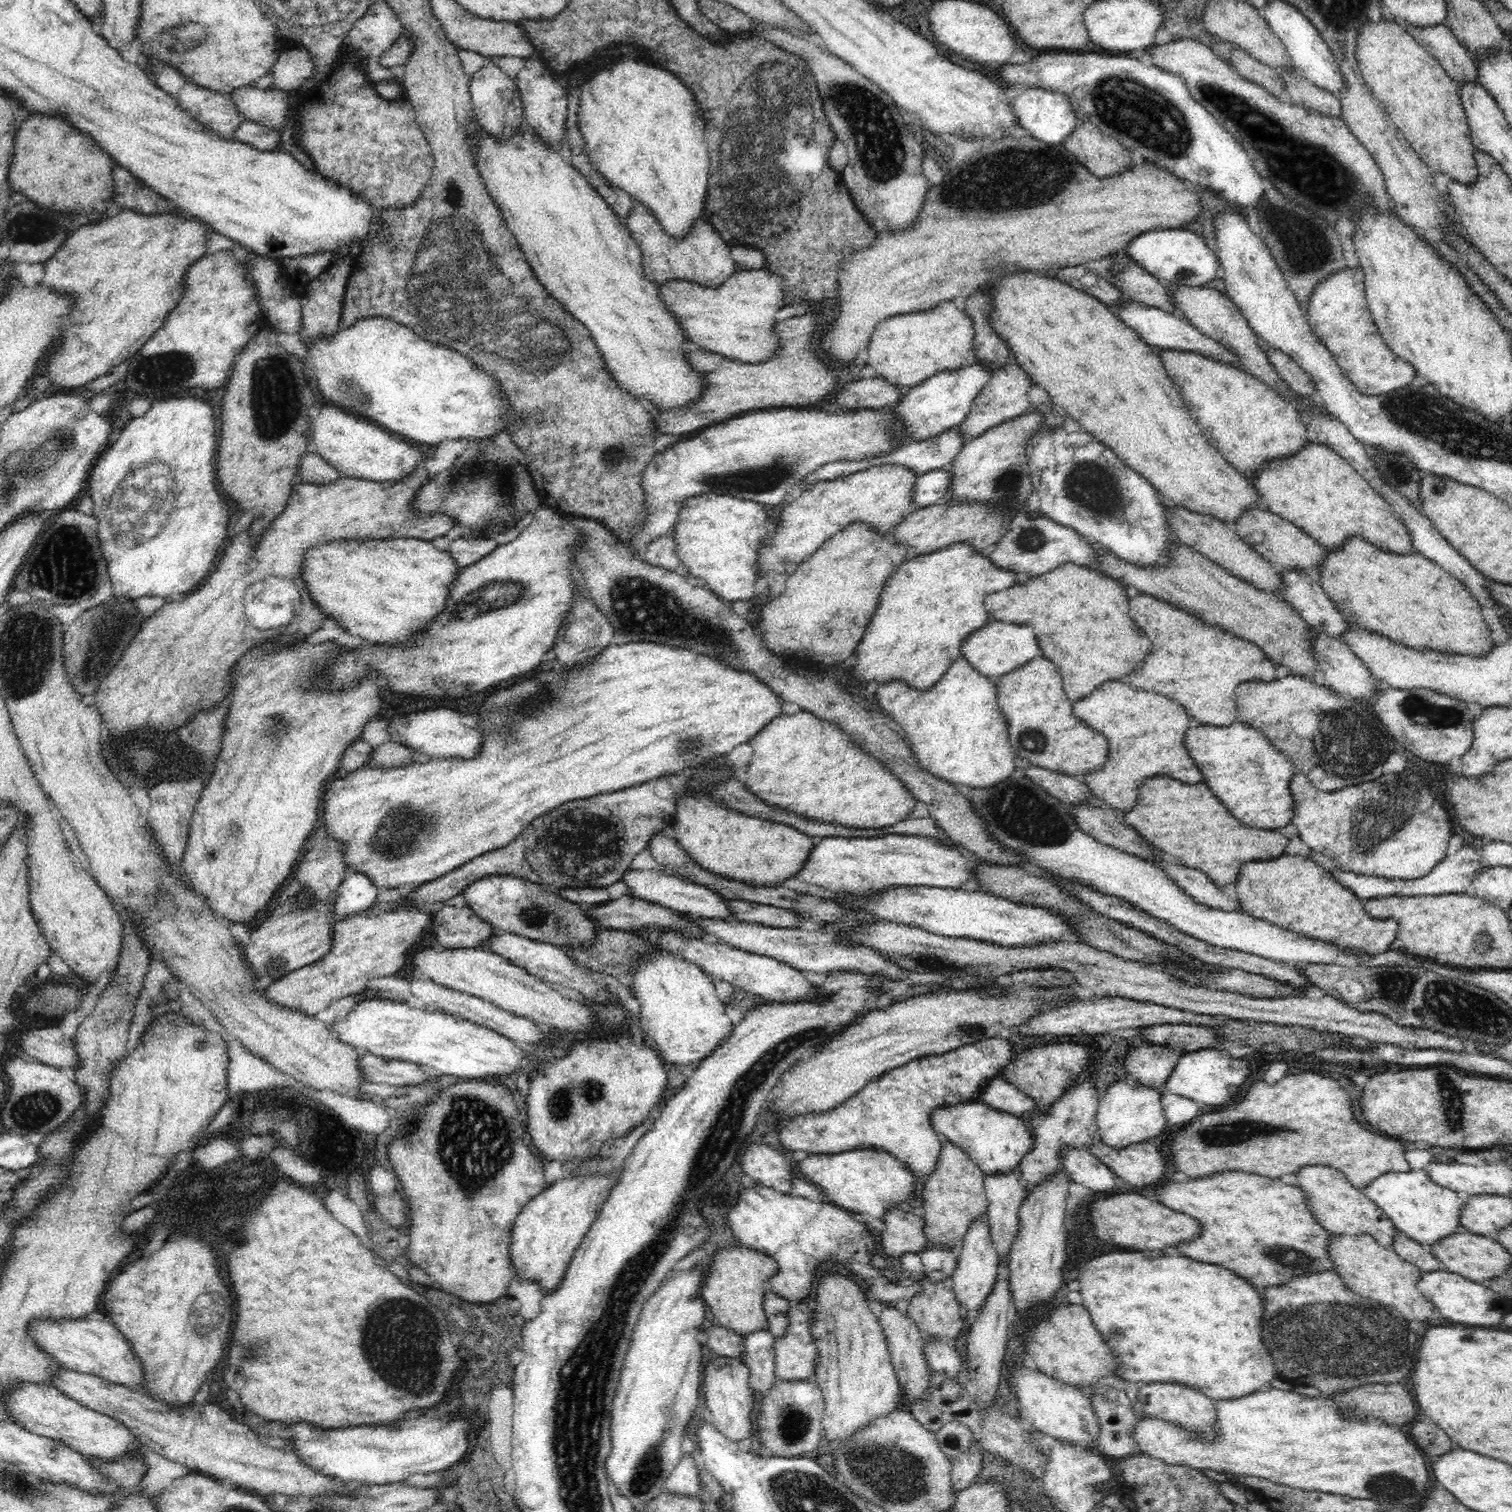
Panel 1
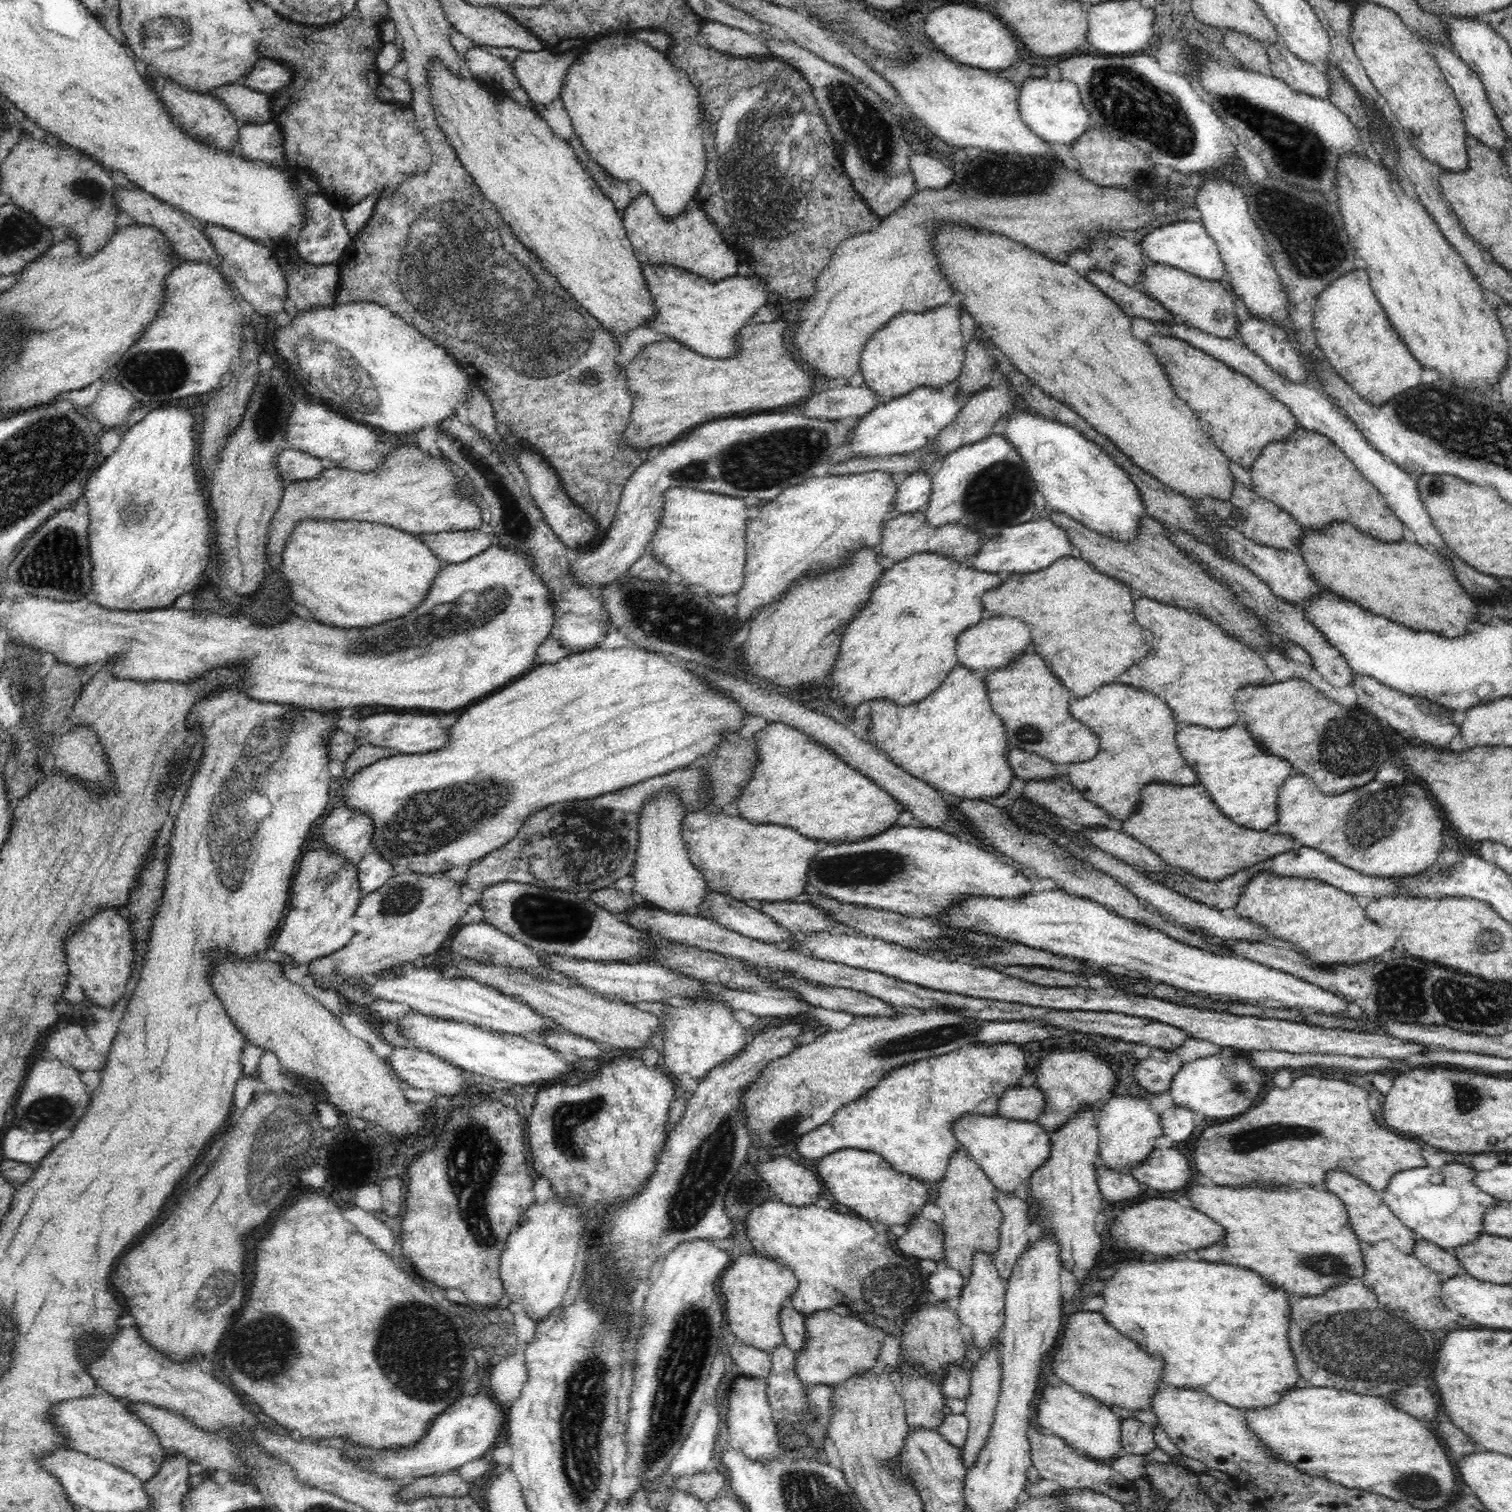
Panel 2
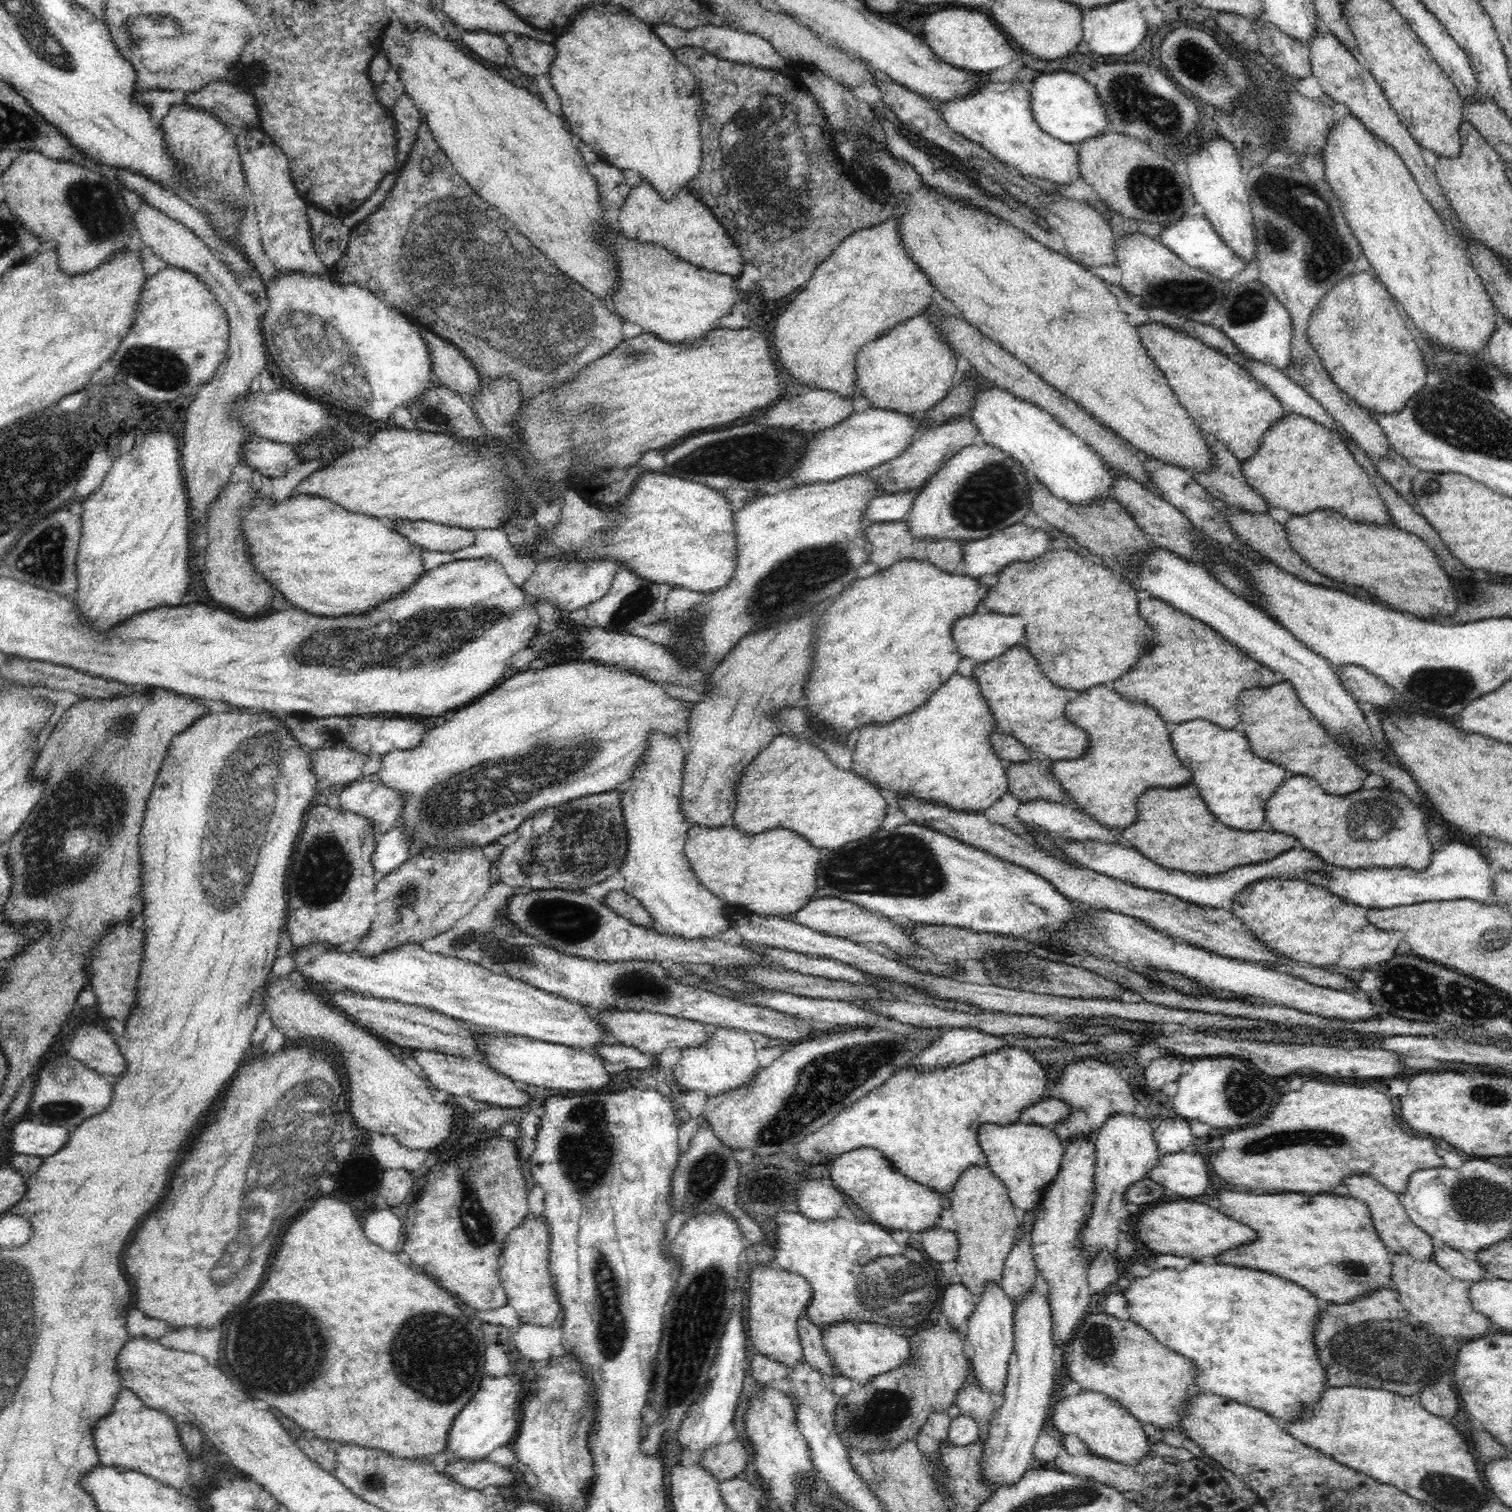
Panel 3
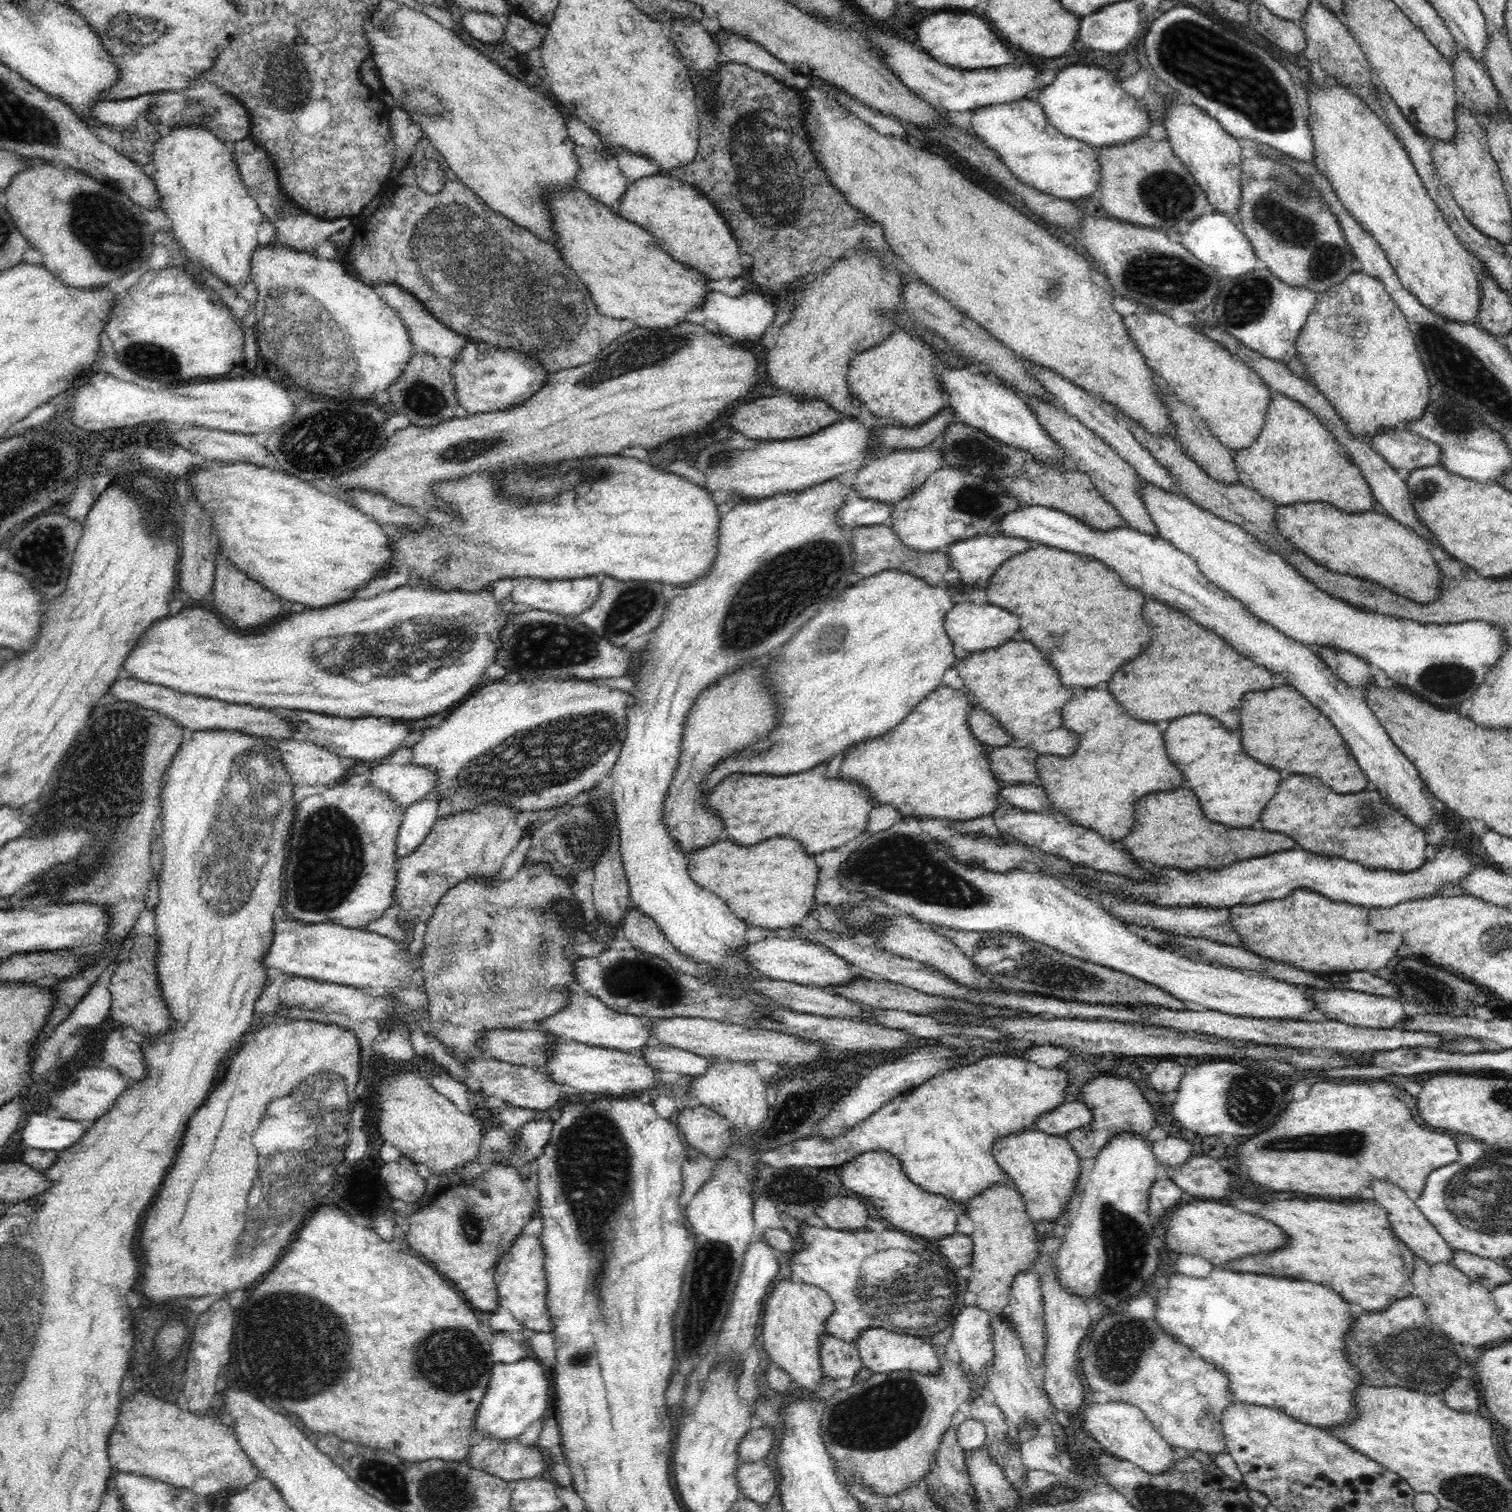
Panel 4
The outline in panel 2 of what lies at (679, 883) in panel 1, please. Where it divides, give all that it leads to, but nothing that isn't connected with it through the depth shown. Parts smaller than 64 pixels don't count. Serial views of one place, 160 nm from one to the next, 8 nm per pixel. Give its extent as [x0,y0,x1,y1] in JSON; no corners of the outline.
[698,889,798,949]

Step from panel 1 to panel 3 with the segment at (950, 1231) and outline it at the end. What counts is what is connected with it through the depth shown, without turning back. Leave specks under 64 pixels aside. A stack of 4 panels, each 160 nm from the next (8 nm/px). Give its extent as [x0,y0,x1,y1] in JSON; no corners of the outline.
[951,1166,1022,1298]

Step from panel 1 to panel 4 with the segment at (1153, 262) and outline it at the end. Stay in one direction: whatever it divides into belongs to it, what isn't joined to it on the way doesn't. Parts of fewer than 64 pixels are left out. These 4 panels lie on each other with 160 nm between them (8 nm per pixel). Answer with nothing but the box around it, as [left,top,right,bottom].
[1180,211,1263,281]

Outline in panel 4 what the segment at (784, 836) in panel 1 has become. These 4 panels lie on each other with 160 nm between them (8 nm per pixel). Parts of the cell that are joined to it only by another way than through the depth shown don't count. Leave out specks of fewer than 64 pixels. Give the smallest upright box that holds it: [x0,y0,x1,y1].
[687,838,818,933]

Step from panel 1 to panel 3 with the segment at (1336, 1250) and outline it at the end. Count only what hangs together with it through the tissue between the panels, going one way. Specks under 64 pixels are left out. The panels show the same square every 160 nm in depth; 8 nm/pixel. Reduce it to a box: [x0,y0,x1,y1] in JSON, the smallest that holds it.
[1390,1251,1492,1341]

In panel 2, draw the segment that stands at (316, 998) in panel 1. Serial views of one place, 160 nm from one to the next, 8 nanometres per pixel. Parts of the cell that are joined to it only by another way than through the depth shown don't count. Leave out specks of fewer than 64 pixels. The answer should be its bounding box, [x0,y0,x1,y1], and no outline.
[307,849,468,993]

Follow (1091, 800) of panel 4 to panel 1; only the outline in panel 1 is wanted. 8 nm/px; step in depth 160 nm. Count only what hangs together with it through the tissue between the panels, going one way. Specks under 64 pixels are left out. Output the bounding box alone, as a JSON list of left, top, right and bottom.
[1074,682,1202,813]

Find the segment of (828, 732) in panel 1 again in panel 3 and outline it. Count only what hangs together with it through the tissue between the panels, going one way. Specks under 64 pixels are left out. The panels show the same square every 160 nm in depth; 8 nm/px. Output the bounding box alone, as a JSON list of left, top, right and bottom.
[733,734,888,852]

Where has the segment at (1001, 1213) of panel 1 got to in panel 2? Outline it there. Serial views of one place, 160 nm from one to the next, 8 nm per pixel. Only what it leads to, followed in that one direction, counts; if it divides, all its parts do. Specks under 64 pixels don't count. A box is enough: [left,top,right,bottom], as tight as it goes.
[994,1190,1030,1281]

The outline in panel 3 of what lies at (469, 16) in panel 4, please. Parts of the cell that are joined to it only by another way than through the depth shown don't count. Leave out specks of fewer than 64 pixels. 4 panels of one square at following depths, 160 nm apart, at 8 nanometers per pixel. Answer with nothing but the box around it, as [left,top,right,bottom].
[461,29,511,68]

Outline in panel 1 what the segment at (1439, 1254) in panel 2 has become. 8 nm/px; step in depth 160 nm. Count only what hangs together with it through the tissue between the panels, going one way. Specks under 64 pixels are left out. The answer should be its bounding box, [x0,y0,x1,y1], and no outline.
[1390,1232,1444,1273]

